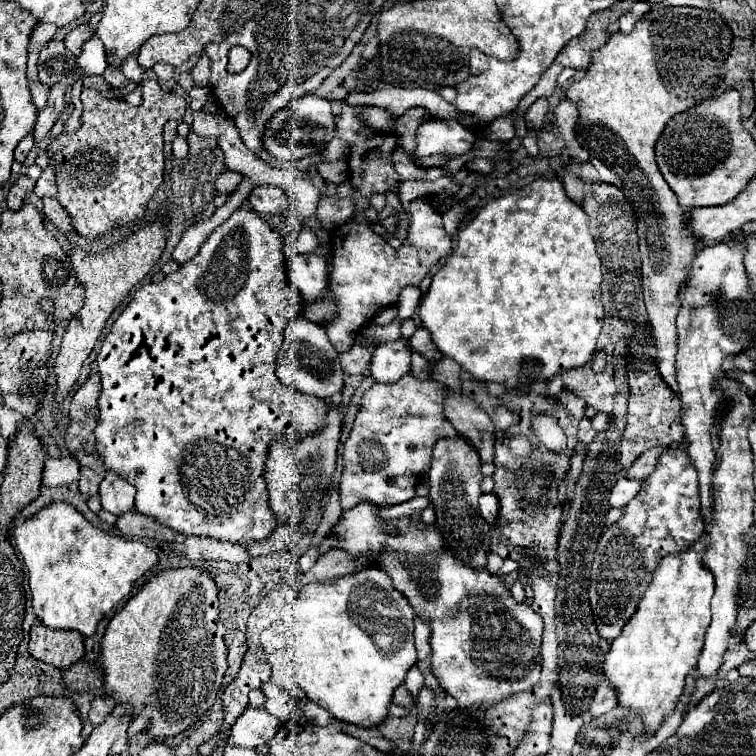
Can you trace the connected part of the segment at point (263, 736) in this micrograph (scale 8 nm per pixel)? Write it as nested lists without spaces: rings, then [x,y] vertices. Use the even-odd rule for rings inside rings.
[[[246,708],[244,714],[234,722],[228,744],[236,748],[256,748],[268,744],[278,732],[280,722],[264,708]]]

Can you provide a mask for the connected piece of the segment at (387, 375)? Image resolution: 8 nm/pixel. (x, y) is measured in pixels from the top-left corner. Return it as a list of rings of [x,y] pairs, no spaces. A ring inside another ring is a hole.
[[[404,340],[380,344],[374,348],[370,374],[380,384],[394,384],[410,372],[410,350]]]

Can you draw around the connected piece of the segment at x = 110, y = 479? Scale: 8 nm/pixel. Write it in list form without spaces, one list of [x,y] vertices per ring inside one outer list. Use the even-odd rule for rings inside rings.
[[[112,470],[106,472],[106,478],[100,484],[100,498],[104,510],[112,512],[114,516],[130,512],[134,508],[134,494],[136,488],[130,482],[126,482],[120,474]]]

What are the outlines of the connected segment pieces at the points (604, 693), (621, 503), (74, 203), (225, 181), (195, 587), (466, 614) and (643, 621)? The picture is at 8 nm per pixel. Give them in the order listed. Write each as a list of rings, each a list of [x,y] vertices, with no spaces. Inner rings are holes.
[[[602,682],[592,698],[590,704],[590,716],[602,716],[608,710],[612,710],[616,706],[616,690],[612,690],[612,686],[608,686],[606,682]]]
[[[620,478],[616,482],[616,486],[610,492],[610,504],[614,508],[624,508],[638,492],[640,492],[640,482],[638,480],[628,480],[628,478]]]
[[[158,78],[142,80],[142,102],[140,106],[130,106],[124,100],[108,98],[104,92],[94,88],[82,90],[82,126],[72,134],[58,136],[48,146],[50,164],[56,170],[56,200],[70,214],[74,230],[86,240],[104,238],[104,234],[112,232],[116,226],[132,224],[136,218],[142,218],[146,212],[146,204],[162,184],[164,174],[164,136],[162,128],[168,120],[182,122],[186,102],[184,98],[164,92],[158,84]]]
[[[224,172],[224,174],[220,174],[218,176],[218,180],[216,180],[216,190],[220,192],[220,194],[230,194],[232,190],[236,190],[236,186],[242,182],[242,174],[236,174],[236,172]]]
[[[174,568],[174,570],[164,570],[164,572],[156,574],[110,620],[110,624],[106,628],[106,634],[104,634],[102,642],[100,642],[100,652],[102,652],[102,656],[100,656],[100,668],[104,672],[104,696],[106,698],[112,698],[118,706],[124,706],[128,710],[128,714],[148,718],[146,732],[154,740],[164,740],[168,736],[182,734],[184,730],[192,728],[202,718],[202,714],[218,700],[218,692],[222,692],[222,680],[224,680],[224,674],[226,674],[226,668],[228,668],[228,646],[224,642],[224,634],[226,634],[226,628],[224,628],[224,624],[218,618],[218,588],[216,588],[216,584],[214,584],[214,580],[210,578],[208,572],[202,572],[198,568]]]
[[[360,502],[352,510],[344,510],[328,534],[336,538],[336,544],[332,548],[342,548],[350,554],[352,560],[366,558],[368,566],[386,570],[386,574],[392,578],[392,584],[396,584],[396,590],[408,598],[416,616],[424,618],[424,622],[430,624],[432,674],[438,678],[442,692],[456,700],[456,710],[484,716],[486,710],[496,702],[516,692],[530,690],[540,678],[542,616],[526,604],[518,604],[498,574],[490,574],[486,568],[472,570],[458,558],[452,558],[452,554],[444,550],[444,538],[440,538],[438,528],[426,526],[424,522],[414,522],[412,518],[384,520],[380,518],[378,510],[380,508],[372,502]],[[388,526],[398,532],[390,534],[386,530]]]
[[[698,538],[680,554],[668,554],[660,560],[652,572],[648,590],[636,606],[636,614],[610,644],[604,660],[604,676],[618,690],[618,704],[642,716],[646,738],[674,710],[684,692],[686,676],[696,668],[710,622],[710,600],[714,592],[716,578],[702,562],[702,538]]]

